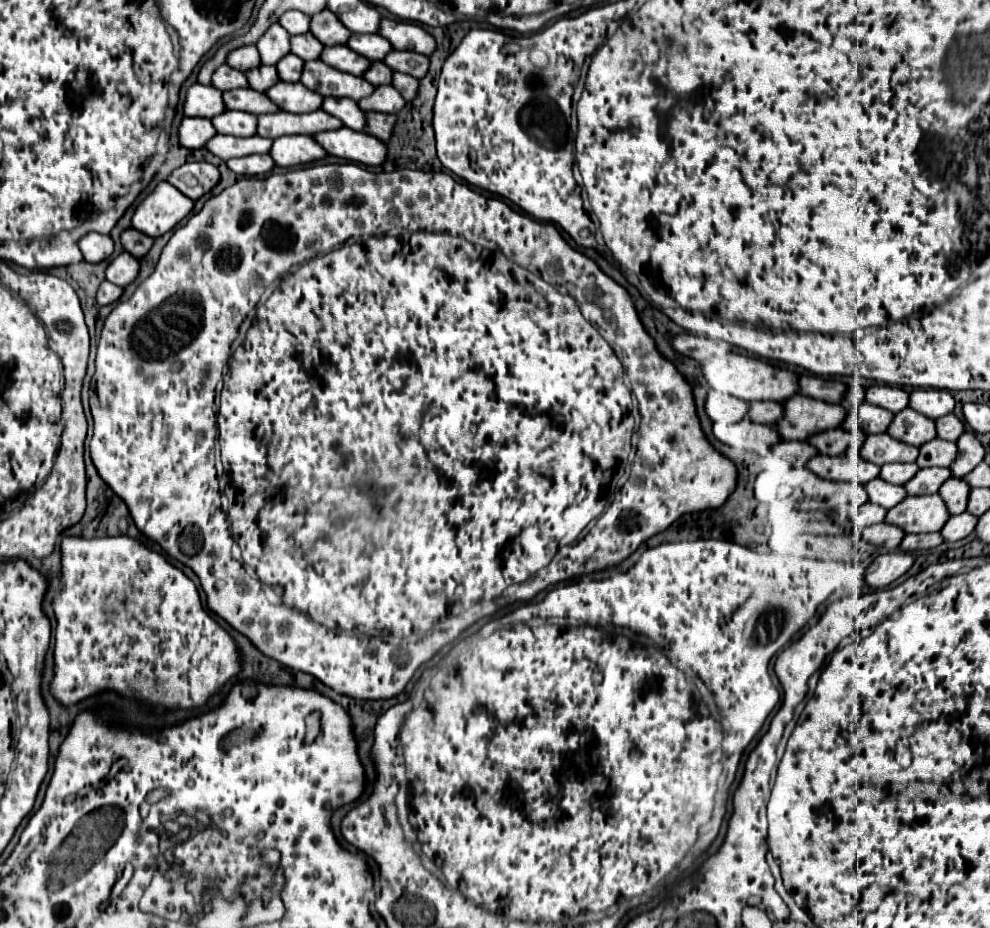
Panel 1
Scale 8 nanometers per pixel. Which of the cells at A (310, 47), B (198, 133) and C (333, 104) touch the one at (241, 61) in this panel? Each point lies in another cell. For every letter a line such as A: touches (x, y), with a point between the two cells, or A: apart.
A: apart
B: apart
C: apart

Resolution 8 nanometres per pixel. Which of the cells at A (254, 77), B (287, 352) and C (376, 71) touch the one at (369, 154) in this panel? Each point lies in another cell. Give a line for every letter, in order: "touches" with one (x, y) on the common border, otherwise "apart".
A: apart
B: touches (358, 163)
C: apart

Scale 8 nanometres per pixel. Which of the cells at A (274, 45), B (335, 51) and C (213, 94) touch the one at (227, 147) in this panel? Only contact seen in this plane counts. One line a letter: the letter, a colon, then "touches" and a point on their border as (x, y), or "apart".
A: apart
B: apart
C: apart

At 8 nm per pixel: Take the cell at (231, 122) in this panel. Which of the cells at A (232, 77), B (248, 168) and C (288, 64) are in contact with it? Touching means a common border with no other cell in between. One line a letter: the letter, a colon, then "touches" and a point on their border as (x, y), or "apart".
A: apart
B: apart
C: apart

